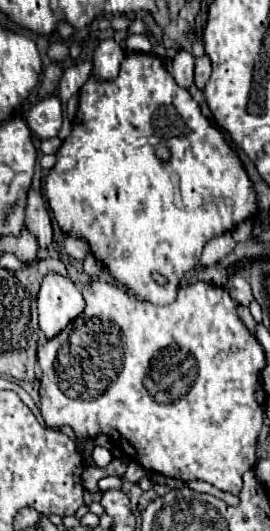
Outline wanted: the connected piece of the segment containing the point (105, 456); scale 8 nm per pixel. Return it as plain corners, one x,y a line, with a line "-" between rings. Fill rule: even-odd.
95,446
95,450
92,452
92,459
98,467
103,467
108,464
112,459
112,453
103,446

